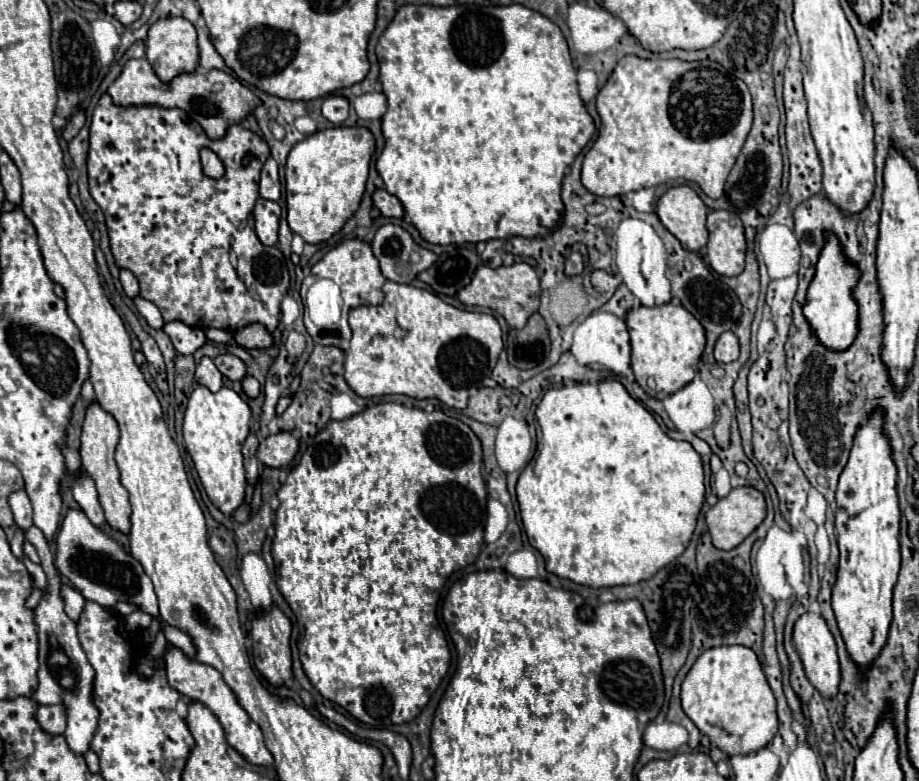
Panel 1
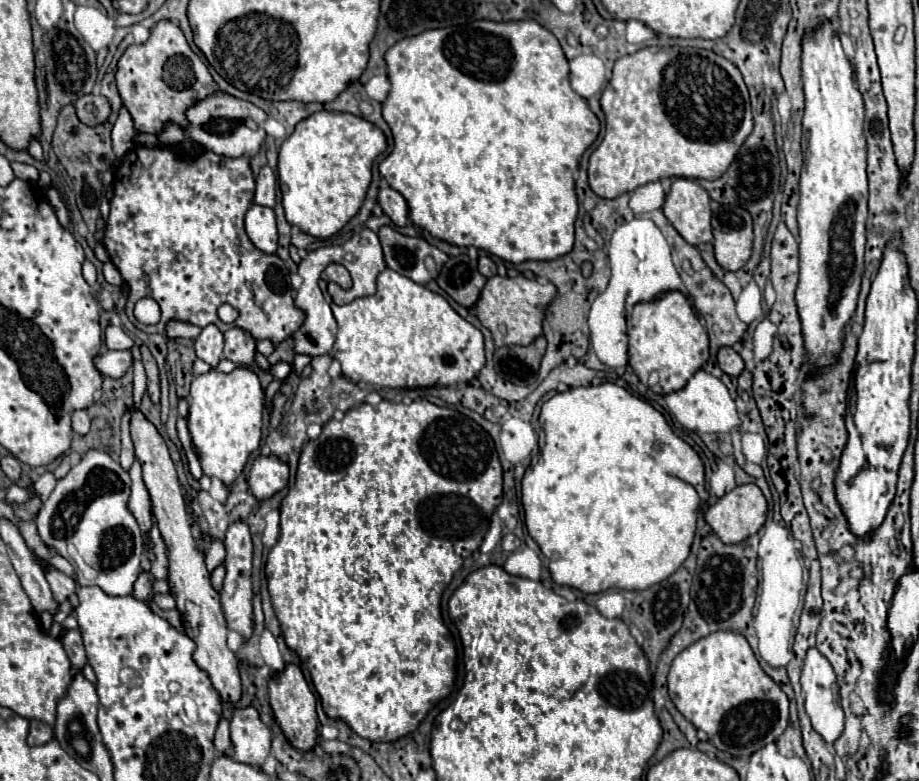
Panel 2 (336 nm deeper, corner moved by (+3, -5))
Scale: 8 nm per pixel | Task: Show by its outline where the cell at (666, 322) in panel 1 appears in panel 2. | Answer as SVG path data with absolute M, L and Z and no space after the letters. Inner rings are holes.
M669 292L667 296L653 302L641 302L635 306L629 317L629 366L643 384L647 384L651 372L659 374L659 384L649 387L653 392L665 396L681 390L687 384L687 380L709 360L707 332L681 292Z

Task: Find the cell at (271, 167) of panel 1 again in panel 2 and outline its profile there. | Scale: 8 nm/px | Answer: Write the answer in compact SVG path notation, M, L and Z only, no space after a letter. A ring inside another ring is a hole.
M263 166L259 176L255 178L256 188L254 203L259 206L273 208L277 200L277 177L269 166Z

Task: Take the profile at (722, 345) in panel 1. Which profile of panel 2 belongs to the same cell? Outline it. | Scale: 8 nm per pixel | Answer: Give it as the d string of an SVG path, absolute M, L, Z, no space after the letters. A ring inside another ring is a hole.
M721 348L717 354L719 368L729 376L739 376L743 370L743 360L733 348Z

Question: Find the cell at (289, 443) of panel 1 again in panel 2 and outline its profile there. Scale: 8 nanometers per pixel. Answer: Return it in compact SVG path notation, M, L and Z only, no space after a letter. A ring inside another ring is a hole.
M257 456L251 472L249 472L249 490L265 500L287 486L289 482L289 466L281 462L277 456Z

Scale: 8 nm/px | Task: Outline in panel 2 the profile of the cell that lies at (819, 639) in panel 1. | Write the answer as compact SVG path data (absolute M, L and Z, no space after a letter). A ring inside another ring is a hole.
M815 646L809 648L809 652L803 660L803 668L801 668L801 686L805 692L805 710L811 718L813 728L825 738L825 742L829 746L843 732L843 708L839 702L835 702L835 694L833 694L835 684L837 684L837 676L833 672L833 666L829 664L829 660Z

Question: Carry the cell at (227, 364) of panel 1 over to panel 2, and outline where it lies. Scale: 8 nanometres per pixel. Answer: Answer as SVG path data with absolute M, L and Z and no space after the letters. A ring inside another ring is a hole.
M231 328L225 332L225 350L223 358L251 366L255 356L255 340L241 328Z

